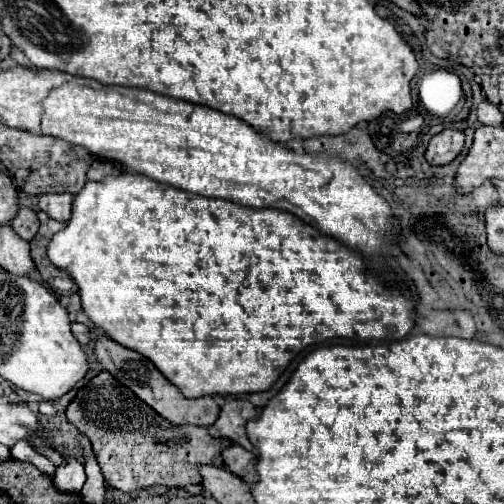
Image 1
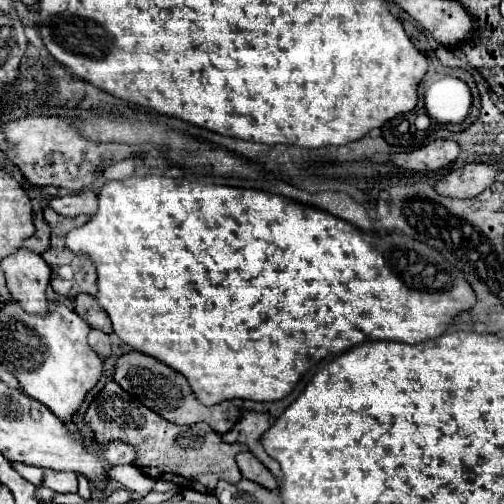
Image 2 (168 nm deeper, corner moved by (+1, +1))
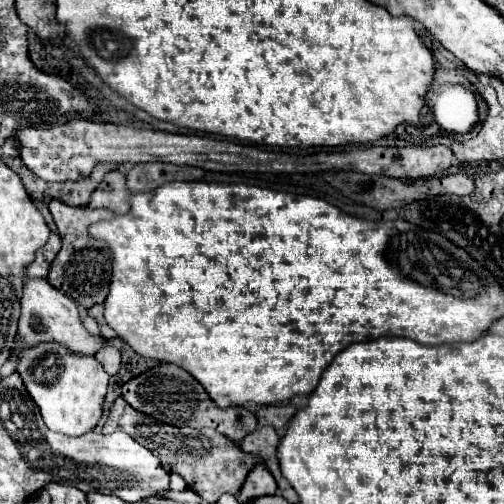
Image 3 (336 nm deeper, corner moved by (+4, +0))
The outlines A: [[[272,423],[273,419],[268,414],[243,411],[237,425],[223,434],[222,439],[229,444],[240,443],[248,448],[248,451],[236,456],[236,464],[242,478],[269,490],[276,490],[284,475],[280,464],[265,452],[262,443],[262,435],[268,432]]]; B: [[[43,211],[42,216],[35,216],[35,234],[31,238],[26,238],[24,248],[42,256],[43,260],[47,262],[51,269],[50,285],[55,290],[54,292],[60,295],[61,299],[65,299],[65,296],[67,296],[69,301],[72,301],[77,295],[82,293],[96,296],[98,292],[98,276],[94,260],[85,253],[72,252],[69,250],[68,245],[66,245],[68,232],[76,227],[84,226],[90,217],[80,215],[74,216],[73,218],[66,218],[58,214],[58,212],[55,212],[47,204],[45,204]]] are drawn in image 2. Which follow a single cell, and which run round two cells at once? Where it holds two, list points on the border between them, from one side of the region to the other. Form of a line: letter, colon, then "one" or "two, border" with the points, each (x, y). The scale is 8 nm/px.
A: two, border (248, 451), (265, 466), (279, 481)
B: two, border (42, 215), (42, 218), (51, 230), (49, 246), (42, 255)

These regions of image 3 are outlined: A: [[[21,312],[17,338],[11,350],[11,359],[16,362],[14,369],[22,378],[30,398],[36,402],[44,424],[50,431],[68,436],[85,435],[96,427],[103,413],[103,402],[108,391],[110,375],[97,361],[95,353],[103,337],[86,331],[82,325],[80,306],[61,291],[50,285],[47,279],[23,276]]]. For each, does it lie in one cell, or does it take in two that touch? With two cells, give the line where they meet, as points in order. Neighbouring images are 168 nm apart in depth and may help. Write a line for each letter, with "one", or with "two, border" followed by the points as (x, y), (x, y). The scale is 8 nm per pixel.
A: two, border (18, 337), (29, 345), (43, 341), (57, 341), (74, 352), (94, 355)

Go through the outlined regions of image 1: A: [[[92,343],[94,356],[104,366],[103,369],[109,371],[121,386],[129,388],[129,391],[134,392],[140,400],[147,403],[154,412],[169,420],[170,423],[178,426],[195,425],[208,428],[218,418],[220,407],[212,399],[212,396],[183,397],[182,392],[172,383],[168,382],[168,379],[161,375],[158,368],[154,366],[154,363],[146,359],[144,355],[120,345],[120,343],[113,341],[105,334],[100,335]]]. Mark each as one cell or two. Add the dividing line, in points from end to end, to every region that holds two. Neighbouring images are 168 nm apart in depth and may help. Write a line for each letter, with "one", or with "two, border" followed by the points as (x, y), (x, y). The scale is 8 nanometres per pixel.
A: one

